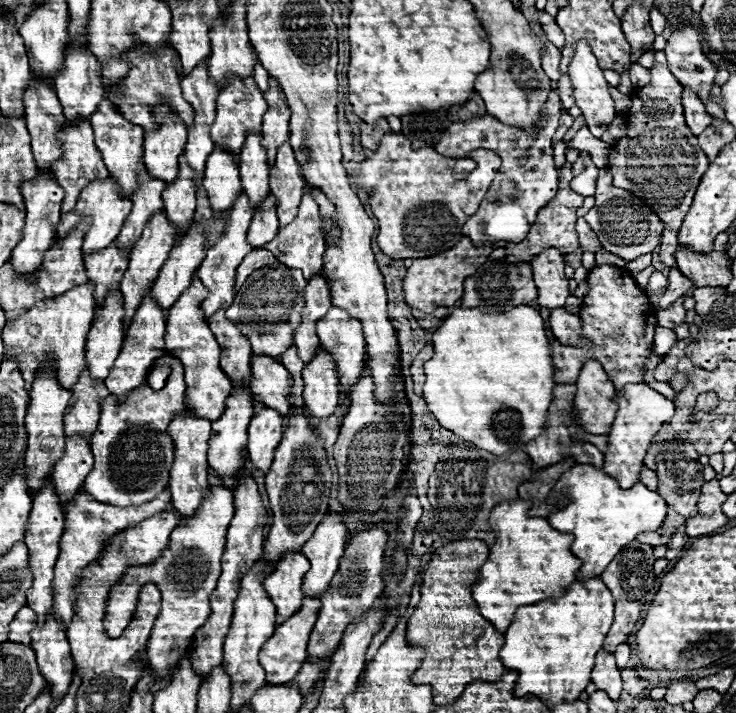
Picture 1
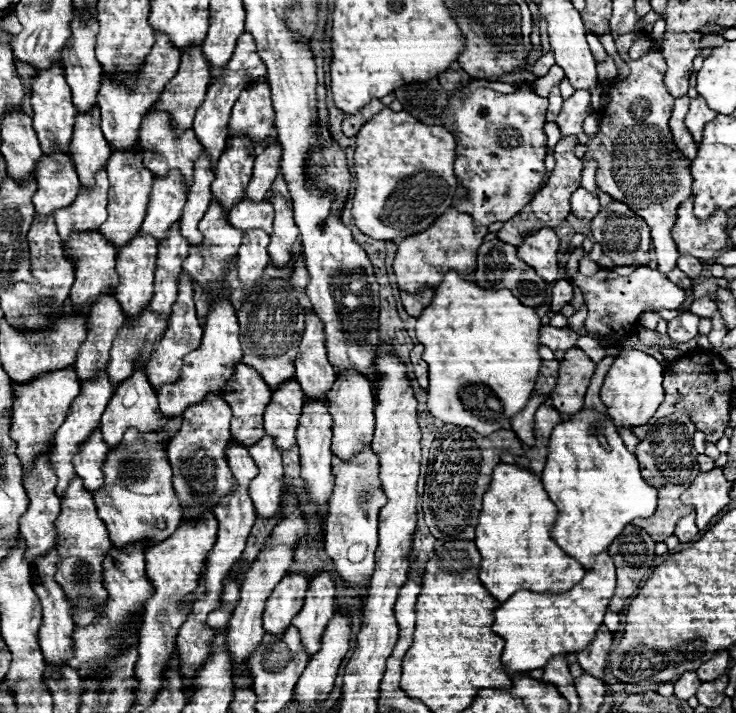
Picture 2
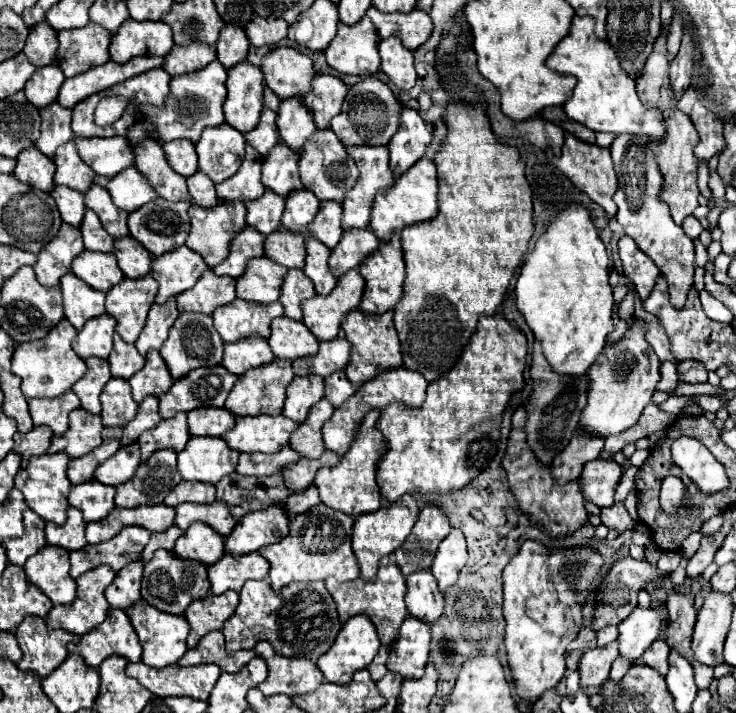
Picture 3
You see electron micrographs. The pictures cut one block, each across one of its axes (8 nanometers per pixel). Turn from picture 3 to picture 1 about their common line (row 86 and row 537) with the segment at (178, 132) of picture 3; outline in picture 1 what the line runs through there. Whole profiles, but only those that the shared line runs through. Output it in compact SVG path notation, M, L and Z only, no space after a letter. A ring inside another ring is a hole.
M208 468L208 478L210 478L208 480L210 490L208 496L204 498L204 504L200 504L192 520L184 520L182 524L176 526L176 530L170 534L170 542L164 548L164 552L150 566L128 566L122 580L118 580L110 588L104 628L112 638L120 636L128 626L132 612L136 610L138 592L144 584L156 584L162 590L162 610L154 622L148 640L148 660L156 676L156 684L152 686L152 692L160 690L162 680L168 676L176 660L184 654L184 650L194 638L194 632L210 616L208 598L214 592L220 576L220 556L226 544L226 528L234 516L234 504L232 504L232 492L222 486L220 476L216 476L212 468Z

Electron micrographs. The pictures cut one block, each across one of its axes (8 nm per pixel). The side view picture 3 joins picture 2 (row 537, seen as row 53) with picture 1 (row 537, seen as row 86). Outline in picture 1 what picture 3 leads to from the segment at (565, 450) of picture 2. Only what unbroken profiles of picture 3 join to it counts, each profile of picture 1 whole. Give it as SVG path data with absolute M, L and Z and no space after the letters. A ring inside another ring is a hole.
M574 466L566 472L552 490L552 498L566 494L570 504L558 512L554 512L548 522L554 530L564 534L574 534L572 552L582 560L582 567L578 572L580 580L600 576L604 568L616 558L620 548L630 544L638 534L652 532L662 526L666 518L666 502L644 484L634 484L630 490L622 490L616 480L608 478L602 470L594 466Z

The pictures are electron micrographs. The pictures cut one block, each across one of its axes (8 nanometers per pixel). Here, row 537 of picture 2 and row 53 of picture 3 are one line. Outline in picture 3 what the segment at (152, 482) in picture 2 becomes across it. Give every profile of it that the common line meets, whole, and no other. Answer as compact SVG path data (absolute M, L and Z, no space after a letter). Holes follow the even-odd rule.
M130 18L112 36L110 60L118 62L118 64L126 64L128 60L132 60L136 56L168 56L172 46L174 46L174 40L172 40L172 30L168 28L168 24L164 24L164 22L144 22L144 24L140 24L140 22Z

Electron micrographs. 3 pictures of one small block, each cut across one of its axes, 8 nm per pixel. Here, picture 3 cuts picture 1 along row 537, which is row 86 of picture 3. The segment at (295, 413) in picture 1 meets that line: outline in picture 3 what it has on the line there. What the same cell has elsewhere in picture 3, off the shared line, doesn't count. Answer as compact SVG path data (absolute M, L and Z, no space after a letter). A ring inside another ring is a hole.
M274 48L262 60L264 82L280 100L304 100L316 76L312 60L296 48Z

